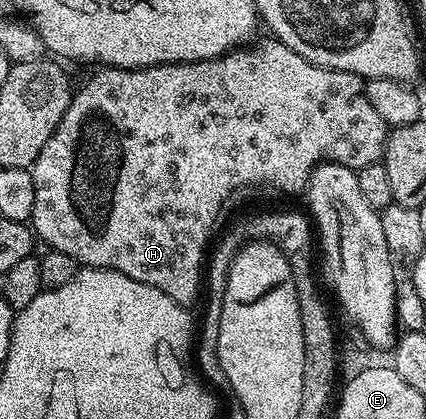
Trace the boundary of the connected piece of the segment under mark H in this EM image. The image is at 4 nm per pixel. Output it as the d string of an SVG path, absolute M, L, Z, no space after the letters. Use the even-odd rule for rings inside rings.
M267 38L268 40L260 40L257 44L252 44L249 48L246 46L237 47L235 50L229 50L222 56L216 56L212 60L193 60L191 64L152 64L148 68L113 68L111 66L101 67L100 72L96 72L81 88L77 87L72 93L72 101L66 110L66 114L62 118L62 122L58 122L58 126L38 154L38 158L31 166L32 181L34 182L34 210L32 211L32 219L30 227L37 237L40 236L48 243L47 247L53 252L61 252L62 254L70 254L70 258L74 258L77 265L87 266L89 268L109 268L112 272L121 272L126 274L126 278L134 278L138 282L146 282L150 286L160 288L162 294L166 294L170 298L174 298L174 302L185 306L192 306L196 300L196 295L202 292L202 273L206 268L206 249L209 247L208 239L212 236L212 227L216 224L216 219L220 216L220 207L228 200L231 192L236 192L239 188L248 188L251 184L261 184L264 188L277 188L280 192L292 196L295 192L303 193L308 186L308 180L312 176L313 170L320 164L325 162L329 164L341 164L353 170L362 166L370 166L377 163L383 157L384 143L388 141L389 125L382 122L382 118L378 118L378 113L374 111L374 106L370 106L370 102L364 93L364 80L355 76L353 72L339 72L333 68L323 68L317 64L312 64L306 58L302 58L294 50L287 48L282 41L275 38Z

